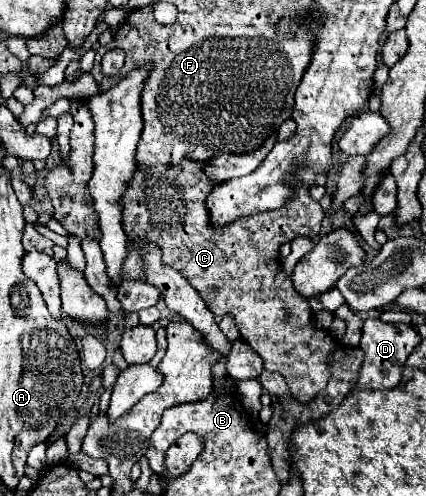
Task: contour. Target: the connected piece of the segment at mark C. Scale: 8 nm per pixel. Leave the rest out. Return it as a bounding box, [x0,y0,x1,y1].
[121,160,337,404]

